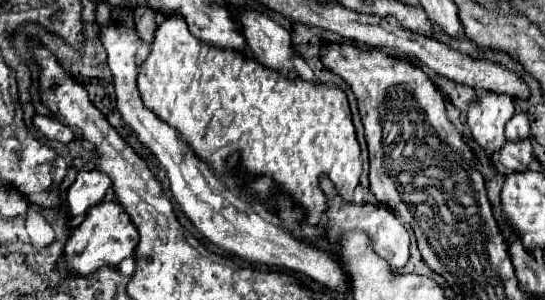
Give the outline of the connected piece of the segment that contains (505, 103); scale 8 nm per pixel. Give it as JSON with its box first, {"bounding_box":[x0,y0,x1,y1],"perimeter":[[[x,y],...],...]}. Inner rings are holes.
{"bounding_box":[468,94,514,158],"perimeter":[[[482,94],[468,110],[468,128],[472,140],[492,158],[506,144],[504,126],[514,116],[514,102],[506,94]]]}

